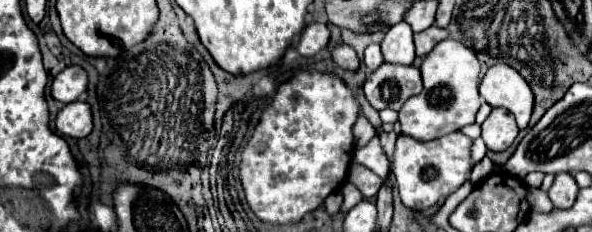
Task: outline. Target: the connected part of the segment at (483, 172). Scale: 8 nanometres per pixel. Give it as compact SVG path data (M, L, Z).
M484 156L484 158L472 168L472 172L470 172L470 182L472 182L472 184L478 184L478 182L486 180L486 178L492 174L493 170L494 162Z

